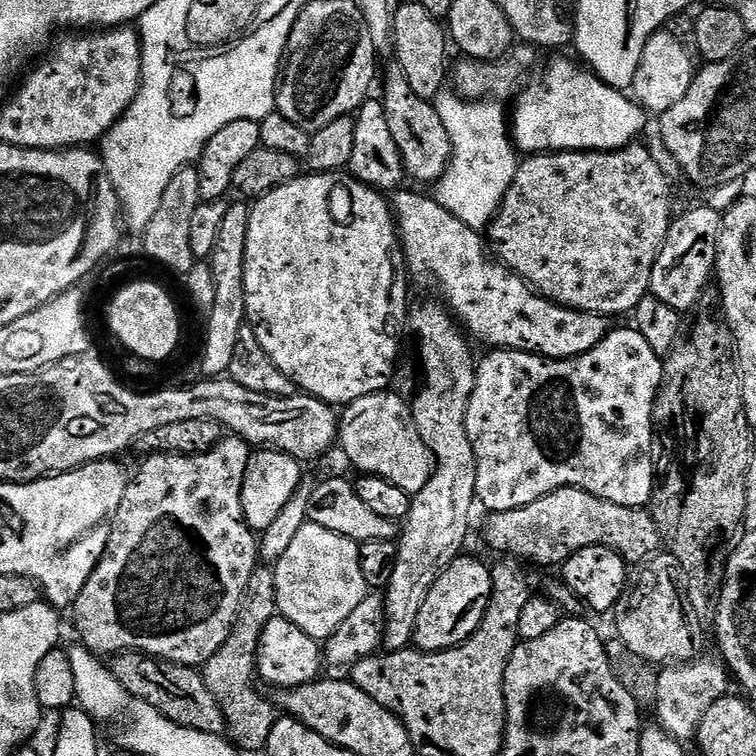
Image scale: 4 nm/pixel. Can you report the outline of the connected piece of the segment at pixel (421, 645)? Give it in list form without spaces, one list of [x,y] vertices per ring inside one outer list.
[[[461,554],[430,586],[426,602],[414,626],[412,644],[421,652],[444,652],[448,648],[466,642],[478,630],[492,597],[492,569],[486,563],[475,560],[469,554]]]

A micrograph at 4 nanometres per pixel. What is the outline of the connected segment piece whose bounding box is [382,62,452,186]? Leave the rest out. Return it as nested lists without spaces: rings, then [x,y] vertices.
[[[389,63],[388,69],[383,69],[384,96],[382,103],[386,110],[386,122],[390,122],[390,135],[402,156],[407,179],[417,180],[420,184],[435,185],[452,161],[450,134],[446,134],[446,126],[442,126],[442,118],[438,118],[438,110],[429,101],[414,94],[410,82],[406,82],[406,74],[402,74],[399,64]]]

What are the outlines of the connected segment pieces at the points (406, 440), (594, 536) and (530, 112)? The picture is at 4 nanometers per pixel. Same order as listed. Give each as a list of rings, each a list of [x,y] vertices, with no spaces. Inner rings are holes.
[[[392,390],[376,392],[347,405],[338,424],[338,442],[359,473],[378,476],[408,495],[415,495],[432,476],[434,461],[418,432],[411,405]]]
[[[559,488],[556,492],[546,494],[542,498],[538,498],[534,502],[530,502],[530,506],[522,506],[514,510],[506,510],[505,512],[493,512],[487,517],[489,520],[484,524],[484,540],[496,552],[504,552],[500,554],[507,554],[512,558],[519,558],[521,561],[529,562],[533,560],[536,564],[556,564],[556,566],[563,565],[565,560],[571,558],[578,550],[586,550],[586,546],[606,546],[610,550],[617,552],[625,562],[643,562],[659,553],[662,548],[662,541],[660,538],[660,531],[654,522],[651,511],[644,508],[631,508],[630,506],[618,506],[614,502],[606,502],[602,498],[598,498],[589,492],[583,492],[581,488]]]
[[[573,60],[550,61],[548,69],[539,73],[540,81],[519,93],[520,101],[510,112],[510,135],[521,153],[616,152],[633,143],[647,126],[645,109],[631,95],[611,88]]]

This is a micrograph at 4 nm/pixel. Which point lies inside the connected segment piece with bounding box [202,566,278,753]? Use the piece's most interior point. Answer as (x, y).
(231, 674)

